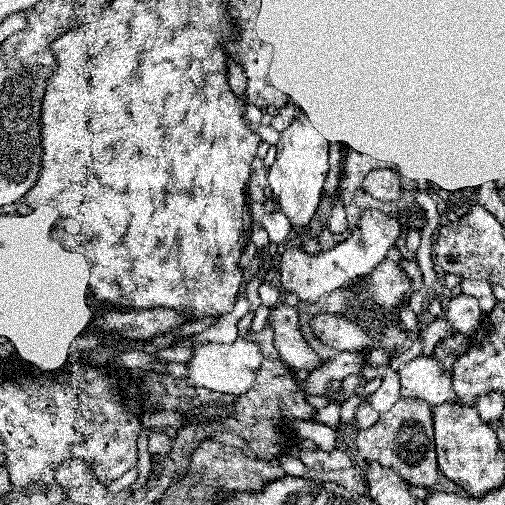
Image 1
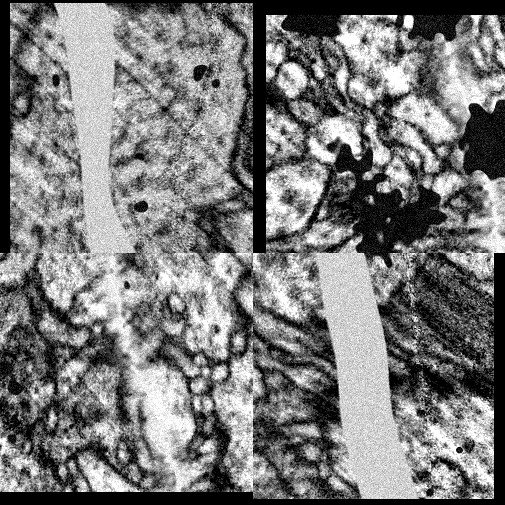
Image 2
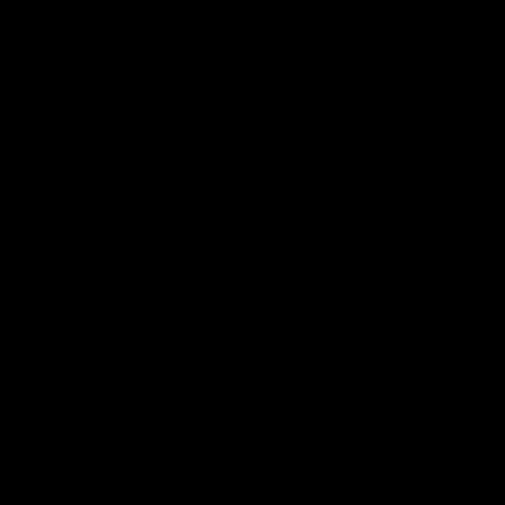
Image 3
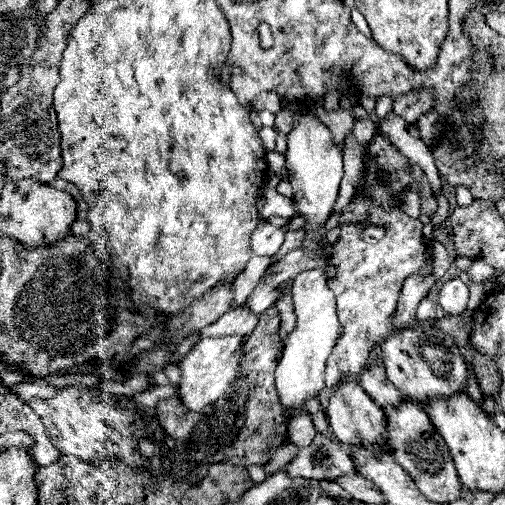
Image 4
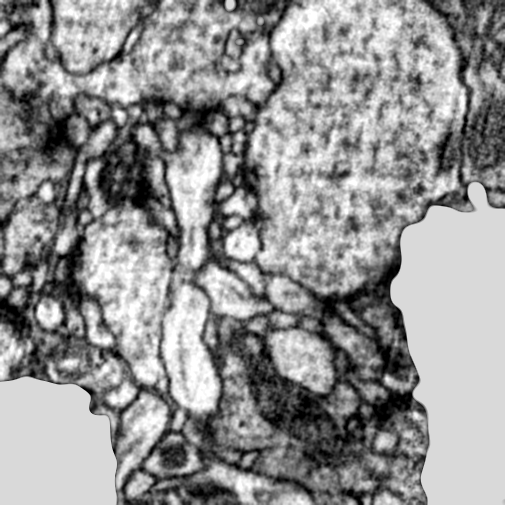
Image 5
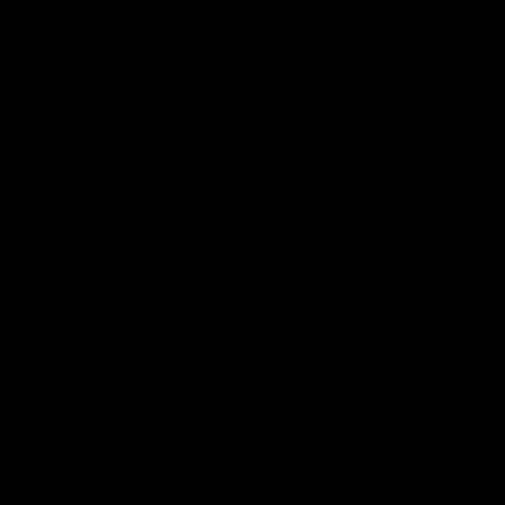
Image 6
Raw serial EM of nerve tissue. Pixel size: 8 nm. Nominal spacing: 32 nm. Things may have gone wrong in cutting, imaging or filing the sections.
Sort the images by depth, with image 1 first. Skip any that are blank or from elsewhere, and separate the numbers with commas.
1, 2, 4, 5

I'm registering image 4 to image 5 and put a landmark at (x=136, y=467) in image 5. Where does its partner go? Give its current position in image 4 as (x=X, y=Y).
(x=369, y=475)

